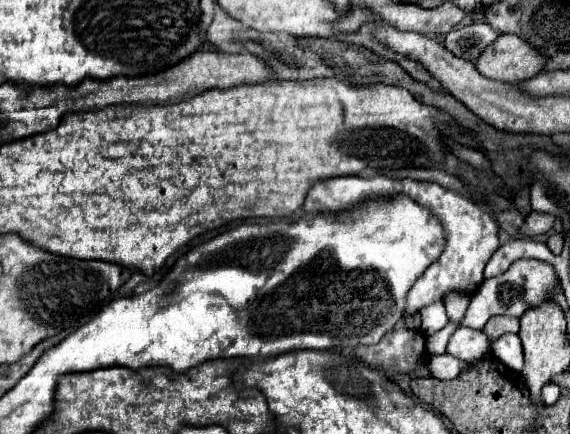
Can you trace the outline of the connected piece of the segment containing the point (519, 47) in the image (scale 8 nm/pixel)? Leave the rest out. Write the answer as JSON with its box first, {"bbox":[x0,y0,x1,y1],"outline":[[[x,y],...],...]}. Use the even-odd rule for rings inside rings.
{"bbox":[474,35,546,83],"outline":[[[500,35],[492,45],[488,45],[488,49],[484,49],[474,67],[488,79],[522,83],[536,77],[544,63],[546,59],[516,35]]]}

